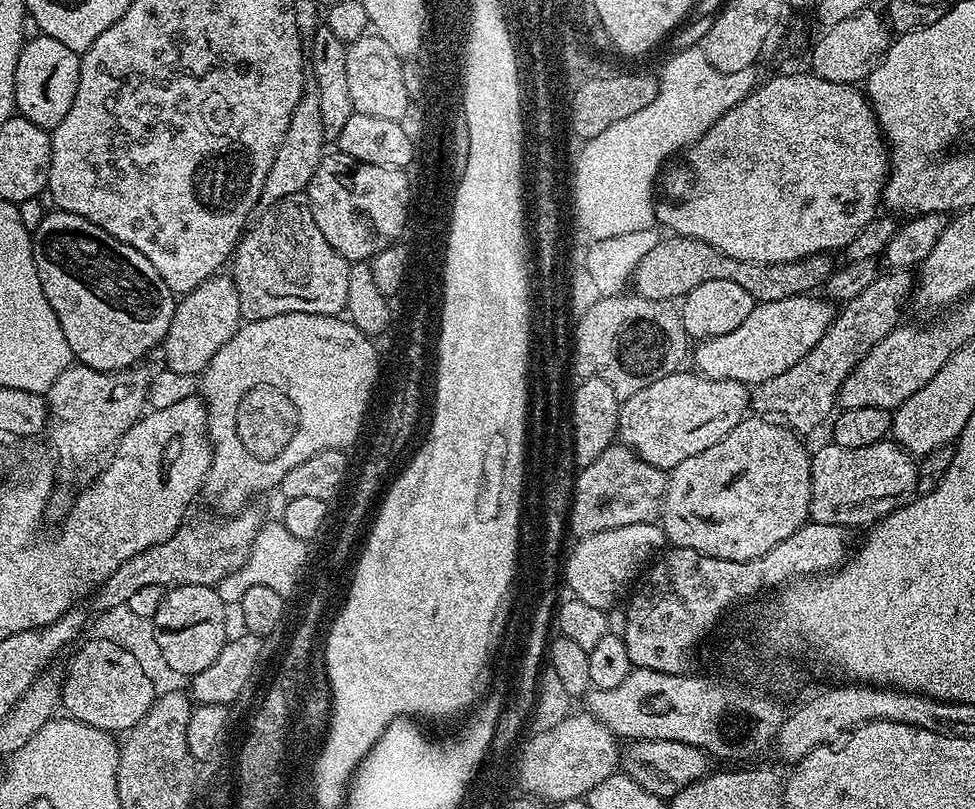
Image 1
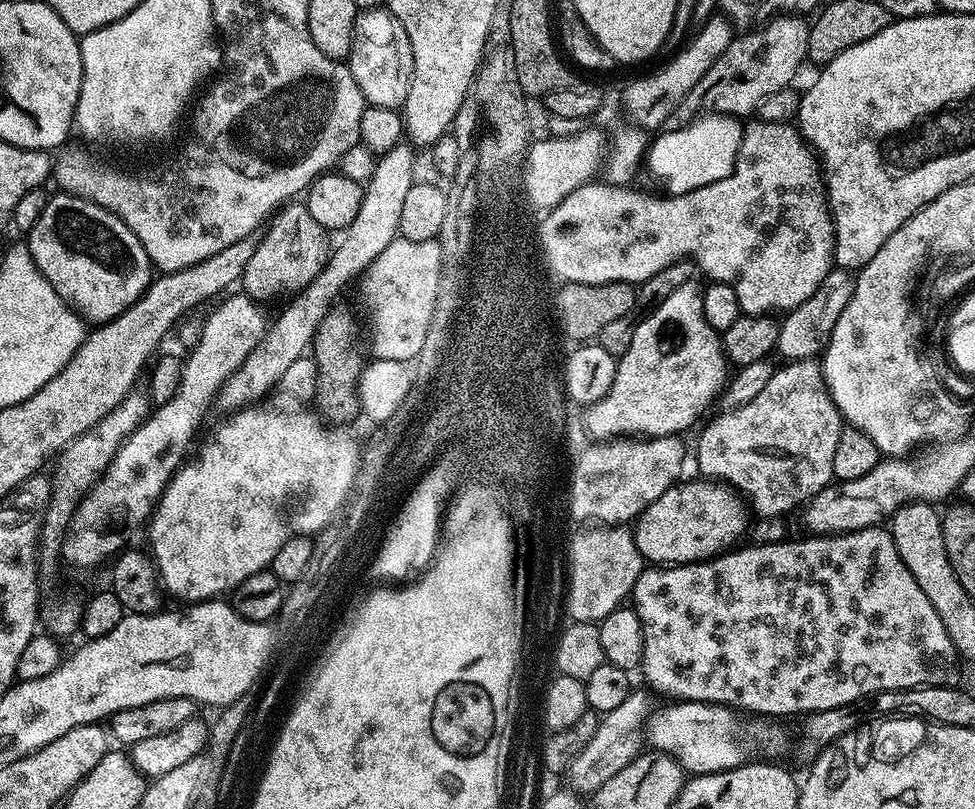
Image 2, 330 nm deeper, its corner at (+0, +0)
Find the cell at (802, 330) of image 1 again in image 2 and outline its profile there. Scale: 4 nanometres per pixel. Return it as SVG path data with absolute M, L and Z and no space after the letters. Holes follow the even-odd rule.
M695 279L682 282L682 286L678 286L678 290L674 290L674 294L670 294L670 298L666 298L661 304L655 305L651 309L652 313L645 318L641 324L637 323L632 329L632 337L630 338L630 346L626 350L626 354L618 357L616 362L616 373L614 374L614 382L610 386L610 390L597 402L587 409L588 412L588 432L597 441L603 442L613 438L651 438L654 436L675 436L684 434L684 431L707 410L711 404L717 403L718 397L724 392L726 385L730 379L730 361L725 355L722 343L721 333L715 332L710 326L710 322L706 322L704 311L700 305L700 297L702 295L701 285L696 285Z

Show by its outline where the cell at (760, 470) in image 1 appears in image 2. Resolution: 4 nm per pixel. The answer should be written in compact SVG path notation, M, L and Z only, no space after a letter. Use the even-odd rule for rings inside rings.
M712 478L677 482L644 511L634 524L636 548L656 566L694 564L711 560L745 539L750 528L750 508L735 488Z

